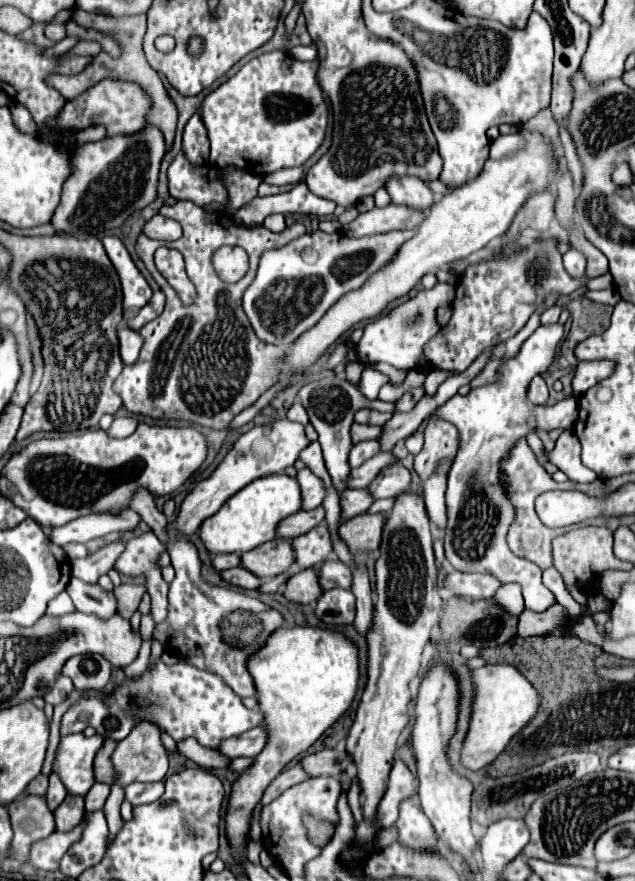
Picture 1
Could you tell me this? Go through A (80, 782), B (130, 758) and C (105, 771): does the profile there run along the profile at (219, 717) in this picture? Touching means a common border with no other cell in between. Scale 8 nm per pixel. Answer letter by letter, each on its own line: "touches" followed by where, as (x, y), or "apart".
A: touches (72, 732)
B: touches (140, 723)
C: touches (111, 739)

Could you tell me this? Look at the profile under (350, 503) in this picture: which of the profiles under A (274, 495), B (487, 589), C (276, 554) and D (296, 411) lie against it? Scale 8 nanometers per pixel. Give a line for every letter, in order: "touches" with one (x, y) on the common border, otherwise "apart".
A: apart
B: apart
C: apart
D: apart

